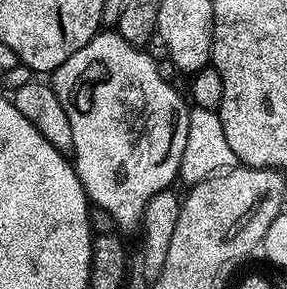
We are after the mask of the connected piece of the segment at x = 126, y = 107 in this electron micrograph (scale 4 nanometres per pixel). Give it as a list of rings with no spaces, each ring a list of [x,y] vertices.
[[[115,30],[96,32],[88,44],[77,50],[77,54],[56,68],[53,87],[57,98],[61,98],[61,106],[65,106],[65,115],[69,117],[69,126],[73,130],[71,152],[75,173],[87,191],[88,201],[96,209],[99,207],[99,210],[113,214],[120,229],[135,228],[143,219],[149,200],[176,183],[189,135],[188,101],[185,96],[183,101],[182,94],[159,73],[147,50],[130,44]]]

